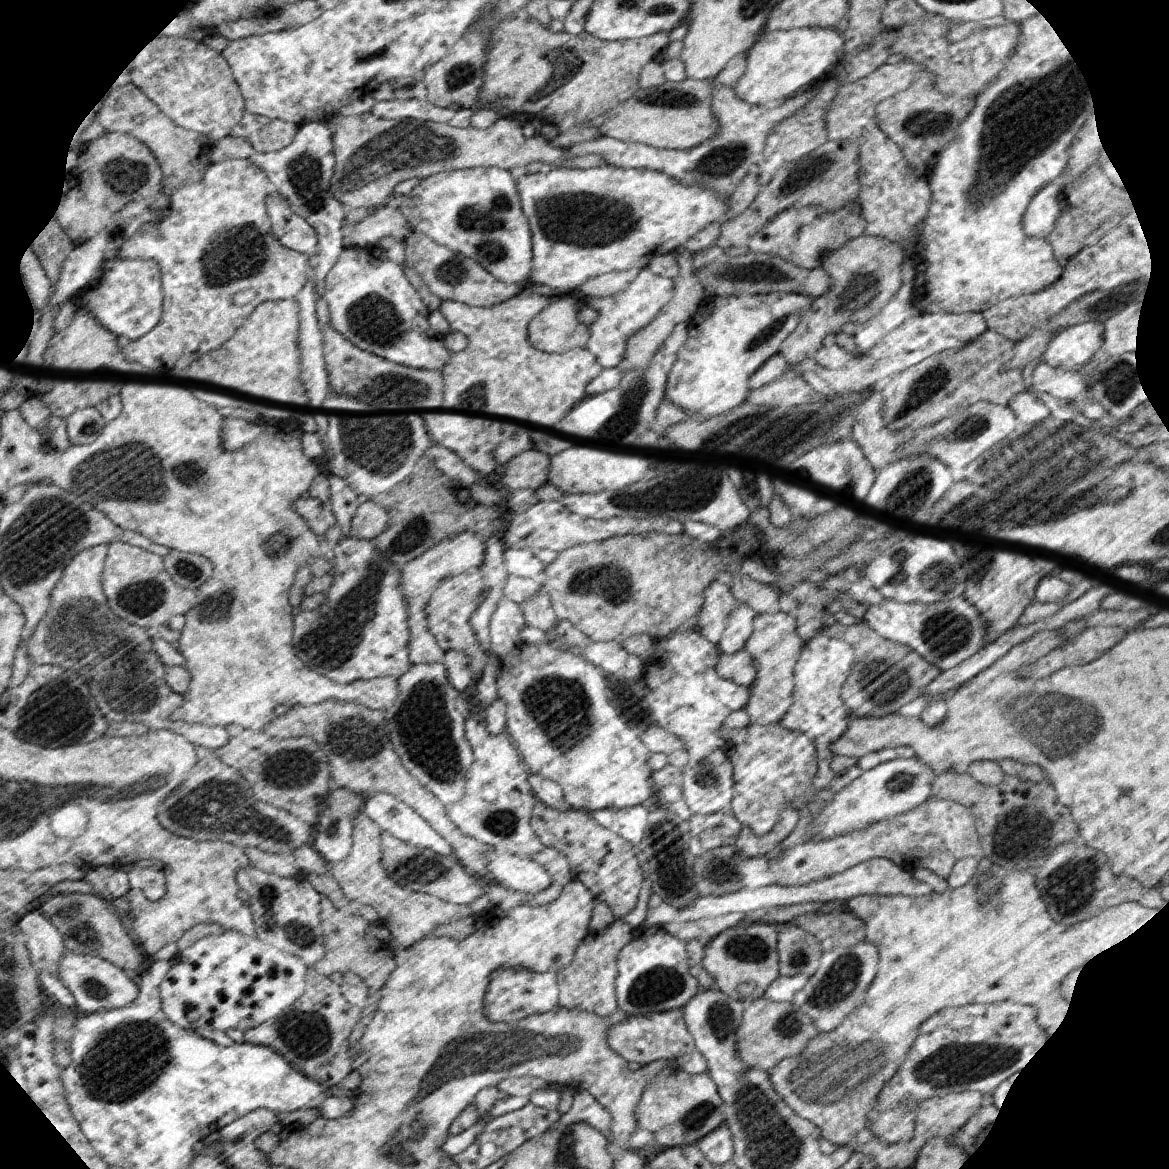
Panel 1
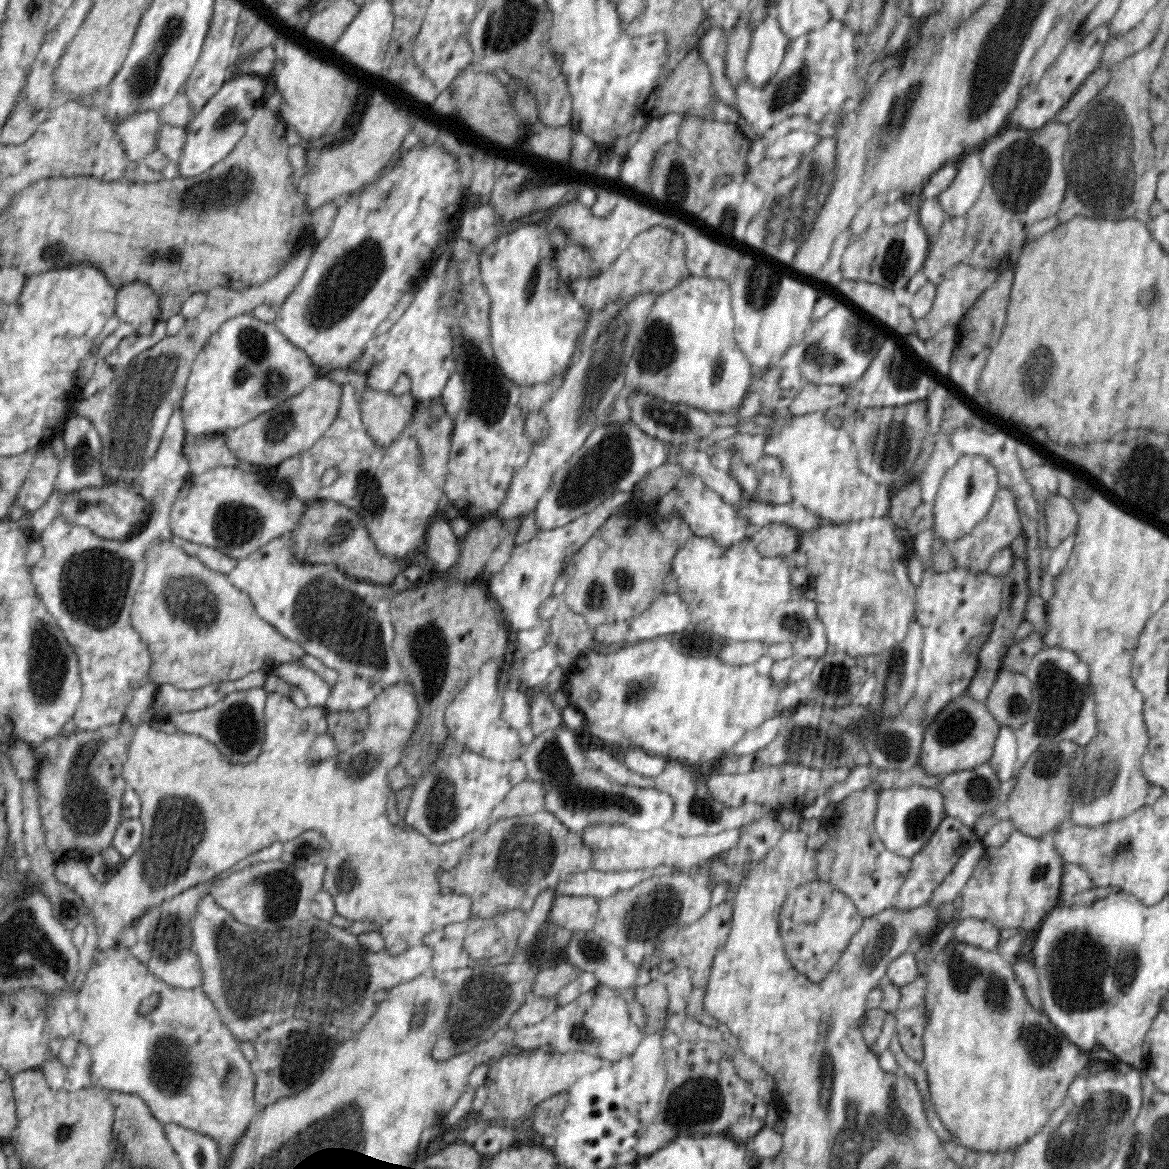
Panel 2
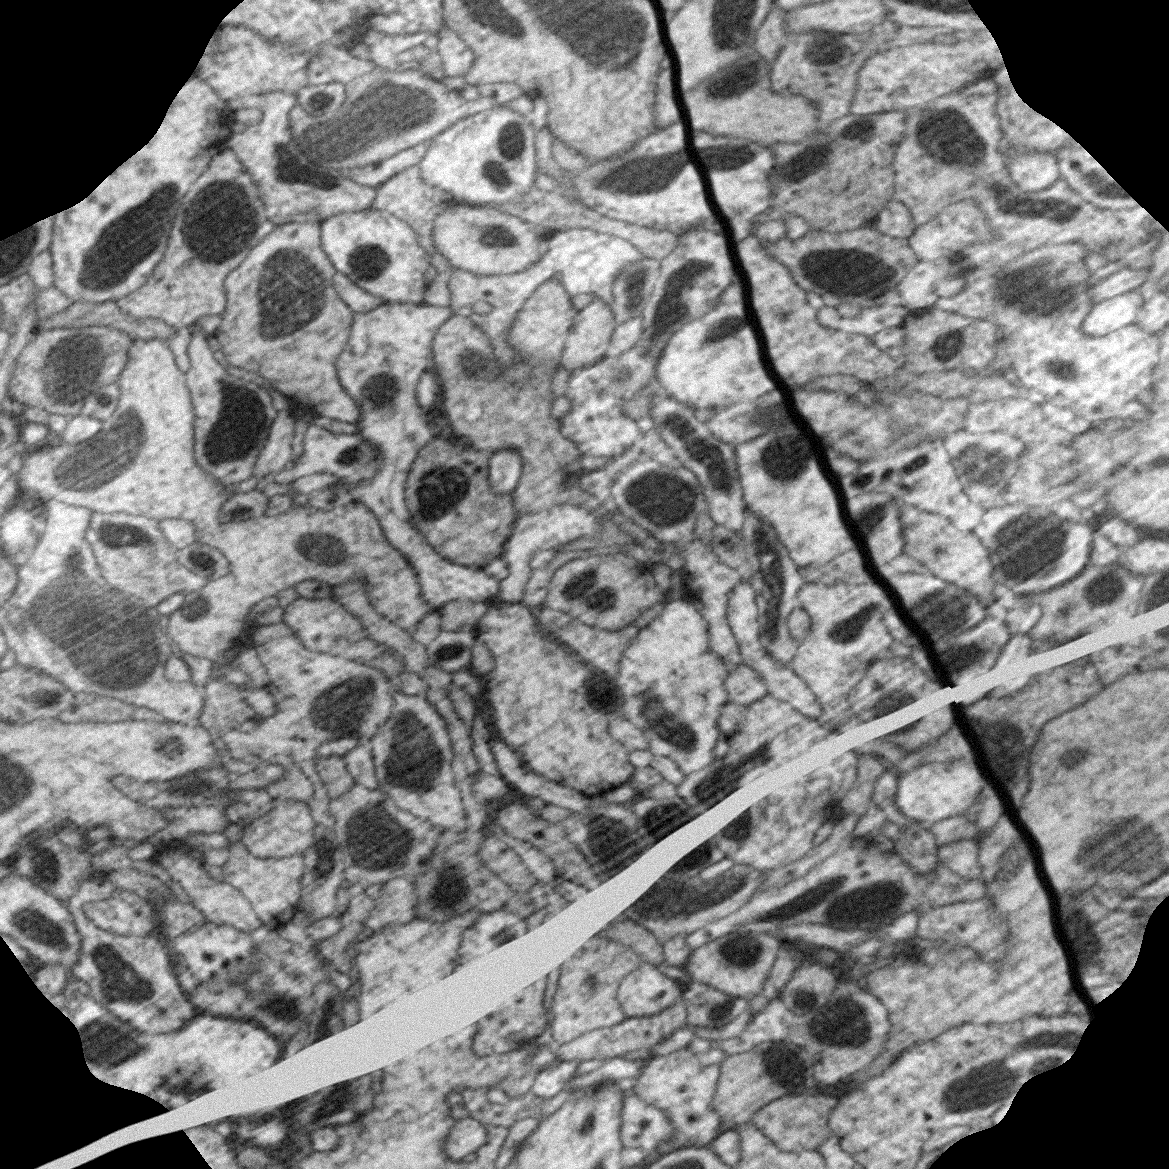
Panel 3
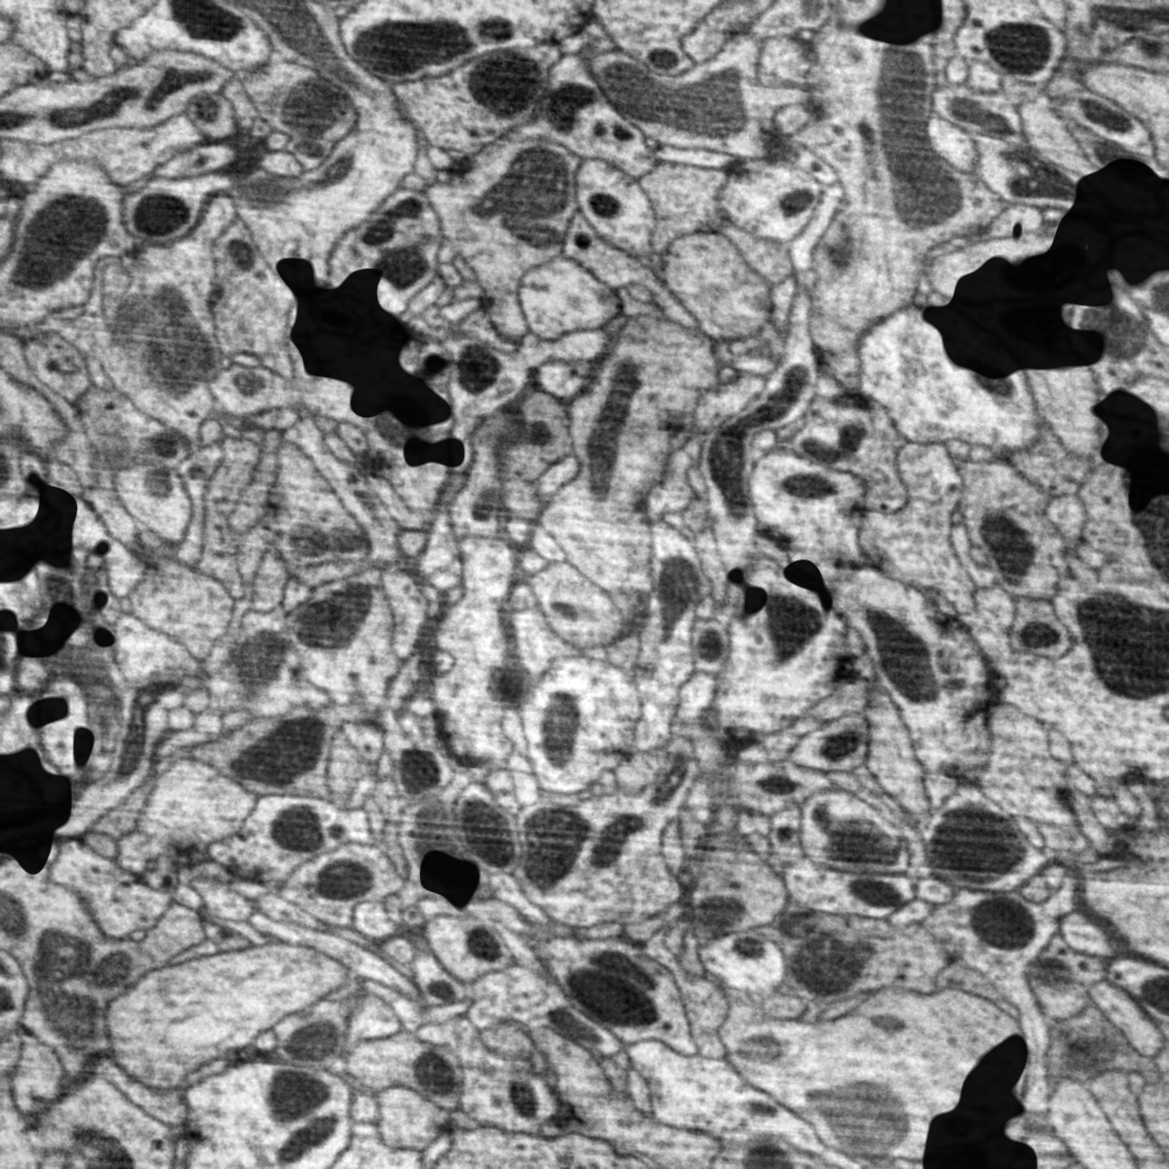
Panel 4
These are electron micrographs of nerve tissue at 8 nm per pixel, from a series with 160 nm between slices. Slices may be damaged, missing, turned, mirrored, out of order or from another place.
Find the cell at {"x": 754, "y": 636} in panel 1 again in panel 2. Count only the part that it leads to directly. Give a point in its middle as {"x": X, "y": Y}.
{"x": 773, "y": 487}

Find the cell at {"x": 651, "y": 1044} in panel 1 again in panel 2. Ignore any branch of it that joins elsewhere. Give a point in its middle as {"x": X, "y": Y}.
{"x": 927, "y": 868}

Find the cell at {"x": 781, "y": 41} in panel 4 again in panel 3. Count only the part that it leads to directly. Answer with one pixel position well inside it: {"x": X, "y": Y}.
{"x": 384, "y": 49}

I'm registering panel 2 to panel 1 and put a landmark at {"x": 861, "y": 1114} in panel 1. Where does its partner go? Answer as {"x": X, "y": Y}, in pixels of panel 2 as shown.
{"x": 1158, "y": 767}

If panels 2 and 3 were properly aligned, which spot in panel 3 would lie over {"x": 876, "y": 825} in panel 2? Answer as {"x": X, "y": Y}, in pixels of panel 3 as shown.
{"x": 622, "y": 976}

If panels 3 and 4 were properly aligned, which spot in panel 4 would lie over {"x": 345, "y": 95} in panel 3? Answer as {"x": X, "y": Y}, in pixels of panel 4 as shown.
{"x": 690, "y": 74}

